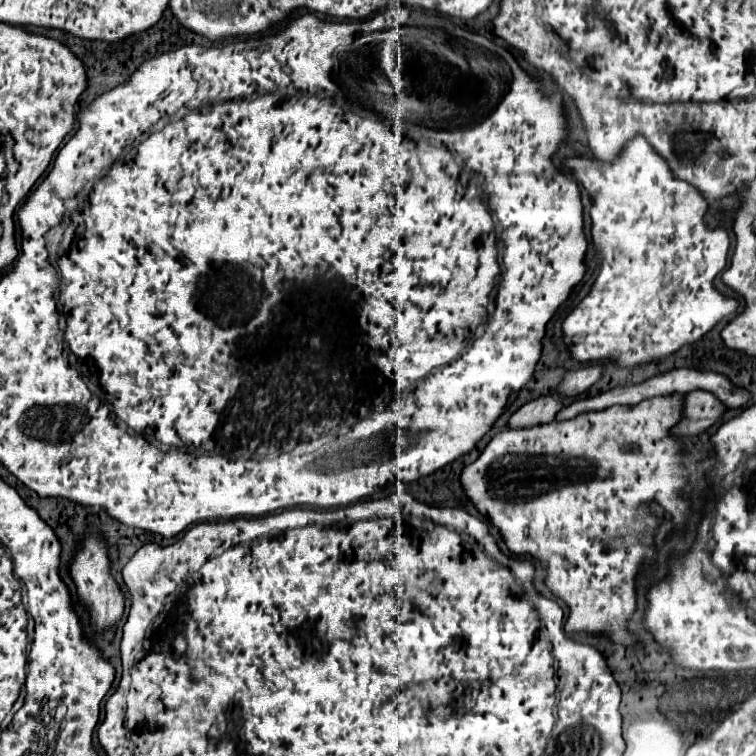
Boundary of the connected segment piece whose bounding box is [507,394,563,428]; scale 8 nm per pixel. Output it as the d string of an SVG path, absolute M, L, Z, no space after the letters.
M547 394L547 396L539 396L535 400L529 400L527 404L523 404L511 418L509 418L509 428L517 428L517 426L535 426L535 424L545 424L555 420L557 412L563 408L561 400Z

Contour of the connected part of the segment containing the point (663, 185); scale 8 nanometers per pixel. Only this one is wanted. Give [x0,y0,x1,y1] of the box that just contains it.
[563,136,737,366]

